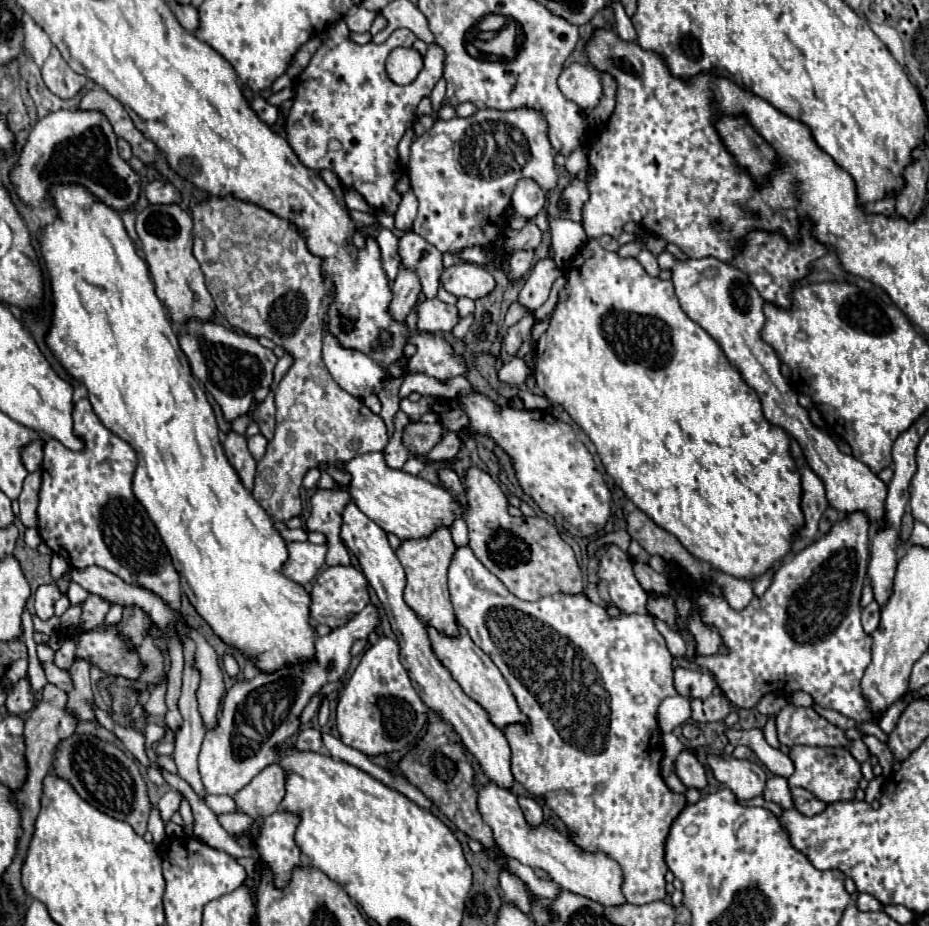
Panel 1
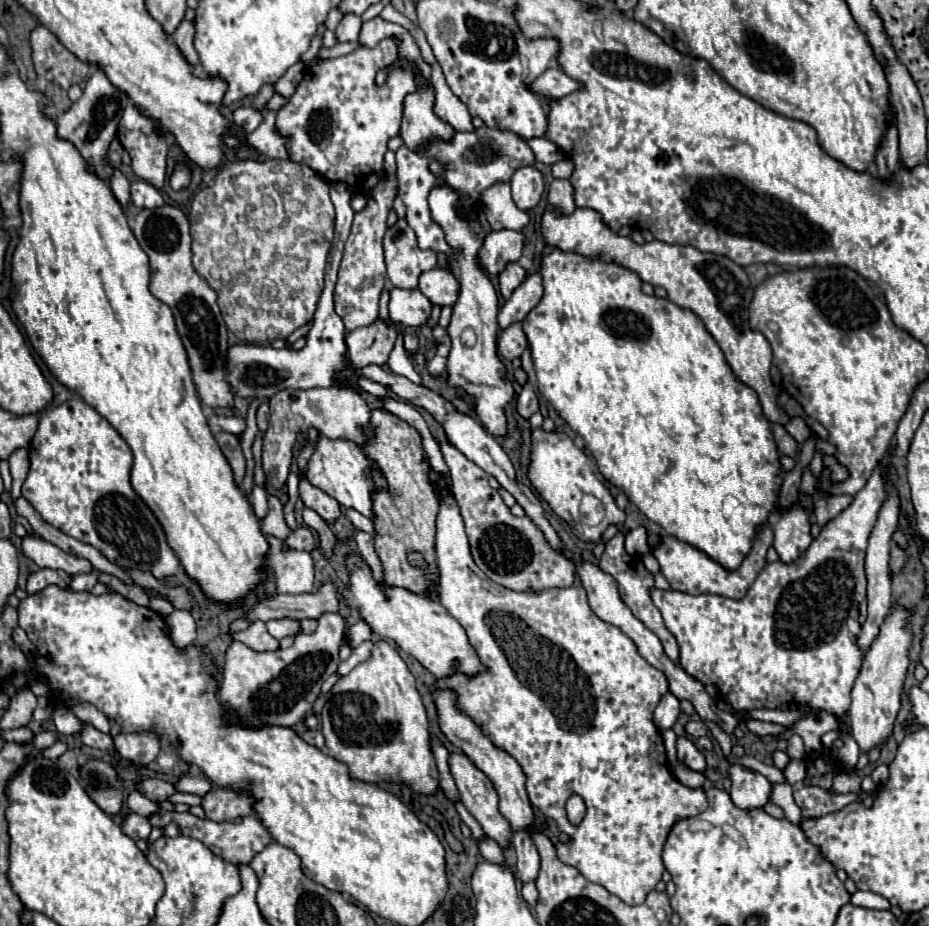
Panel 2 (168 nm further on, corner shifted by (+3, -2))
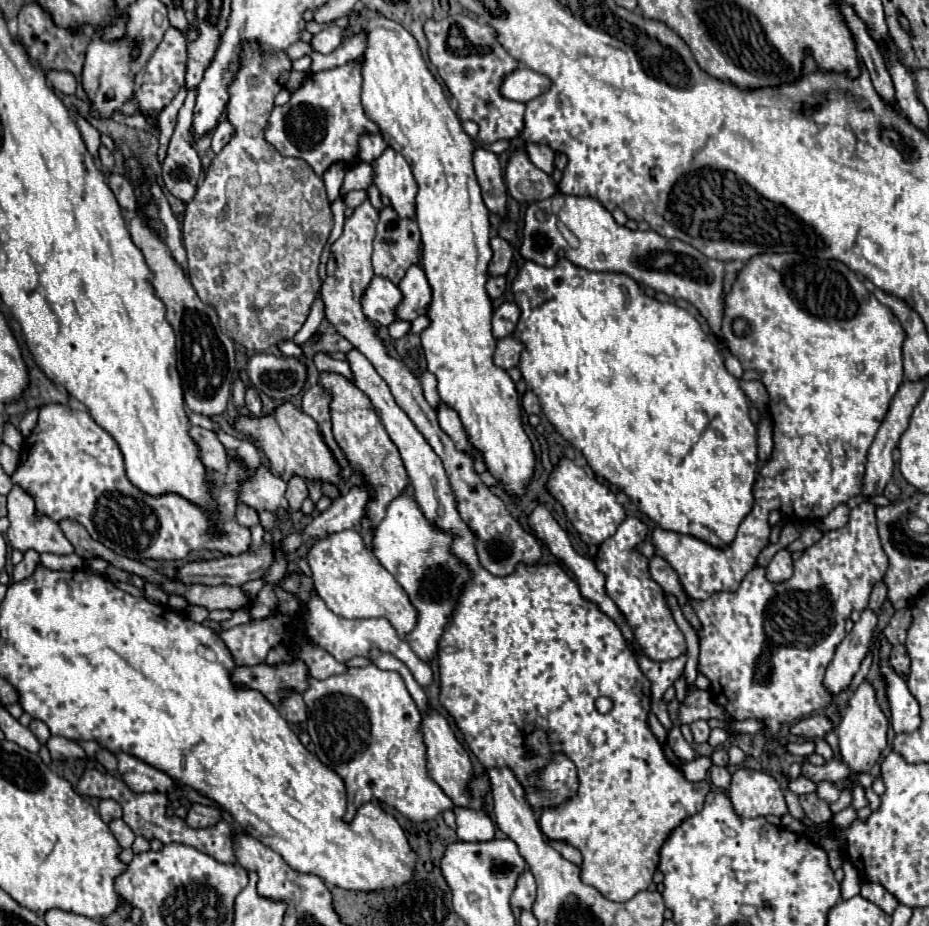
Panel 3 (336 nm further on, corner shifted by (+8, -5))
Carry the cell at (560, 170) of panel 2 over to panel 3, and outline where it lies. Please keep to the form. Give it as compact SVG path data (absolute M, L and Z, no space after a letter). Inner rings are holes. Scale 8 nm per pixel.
M527 144L527 154L531 158L531 162L541 168L545 174L551 174L555 170L555 164L553 164L553 158L555 158L555 152L545 146L545 144Z

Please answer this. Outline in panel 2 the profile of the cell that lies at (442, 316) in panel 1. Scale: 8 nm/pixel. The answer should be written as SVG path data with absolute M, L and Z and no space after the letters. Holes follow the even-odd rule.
M390 289L390 303L388 303L390 319L404 327L424 327L432 313L432 303L424 297L418 289L404 291L404 289Z

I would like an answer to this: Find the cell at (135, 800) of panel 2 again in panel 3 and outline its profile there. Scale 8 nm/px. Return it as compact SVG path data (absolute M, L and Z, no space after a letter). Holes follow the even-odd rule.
M101 800L98 813L101 819L108 824L111 820L122 817L122 808L115 800Z

